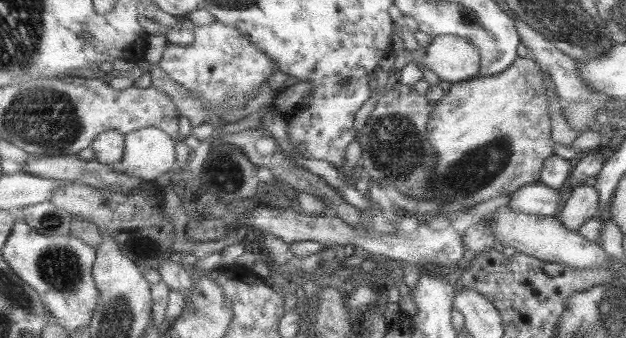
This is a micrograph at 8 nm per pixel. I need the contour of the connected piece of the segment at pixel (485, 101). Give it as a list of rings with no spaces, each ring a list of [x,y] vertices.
[[[518,57],[510,68],[507,68],[503,73],[498,73],[492,76],[478,77],[470,79],[467,81],[462,81],[459,83],[454,83],[449,86],[448,92],[439,100],[434,102],[435,108],[434,113],[431,114],[430,120],[430,139],[431,145],[435,147],[438,154],[435,166],[436,172],[434,180],[436,180],[433,189],[435,194],[438,194],[438,201],[434,201],[439,204],[441,212],[438,216],[447,214],[448,217],[456,218],[452,215],[450,204],[459,203],[463,204],[464,207],[471,208],[487,200],[492,200],[492,198],[498,198],[498,196],[504,196],[504,194],[511,195],[515,193],[519,188],[526,185],[531,185],[538,183],[541,180],[541,172],[543,170],[544,163],[547,161],[548,157],[554,155],[554,140],[552,140],[552,120],[550,120],[550,114],[548,114],[548,94],[546,94],[546,86],[544,85],[544,74],[542,73],[542,68],[539,63],[534,59],[525,57]]]

